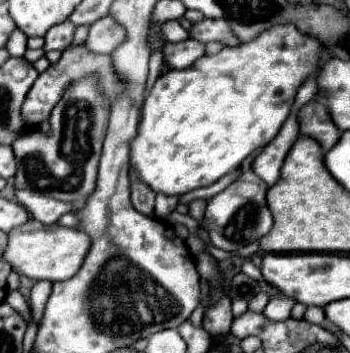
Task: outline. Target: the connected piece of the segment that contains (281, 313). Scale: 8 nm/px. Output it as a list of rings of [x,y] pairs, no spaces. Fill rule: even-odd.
[[[280,293],[270,299],[270,303],[266,305],[266,309],[262,313],[272,321],[284,321],[290,317],[290,311],[294,305],[296,305],[296,301],[292,297],[286,297]]]

